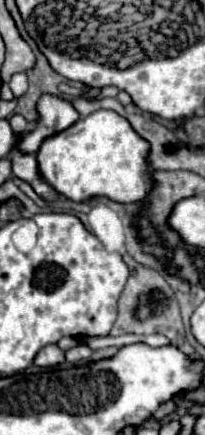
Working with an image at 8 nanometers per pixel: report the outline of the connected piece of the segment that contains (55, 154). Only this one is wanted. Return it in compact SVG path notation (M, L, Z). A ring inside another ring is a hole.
M100 109L78 119L66 131L46 139L36 159L46 181L72 201L106 197L116 203L134 203L146 199L154 189L148 153L150 143L132 129L128 119L114 111Z

